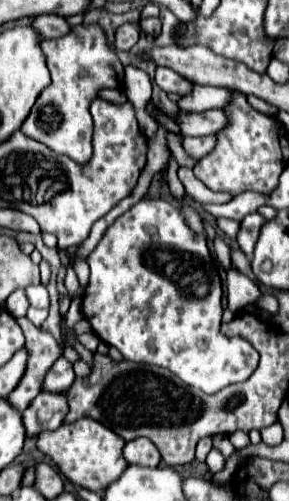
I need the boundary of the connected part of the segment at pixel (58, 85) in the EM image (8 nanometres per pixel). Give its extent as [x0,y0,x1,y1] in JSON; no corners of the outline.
[22,25,124,163]

